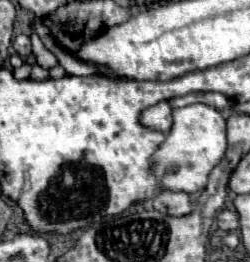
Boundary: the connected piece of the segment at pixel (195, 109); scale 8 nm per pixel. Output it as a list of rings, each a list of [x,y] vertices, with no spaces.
[[[191,104],[173,110],[173,126],[165,142],[151,158],[153,176],[163,190],[195,194],[207,186],[211,170],[227,150],[227,122],[223,114],[207,104]]]

